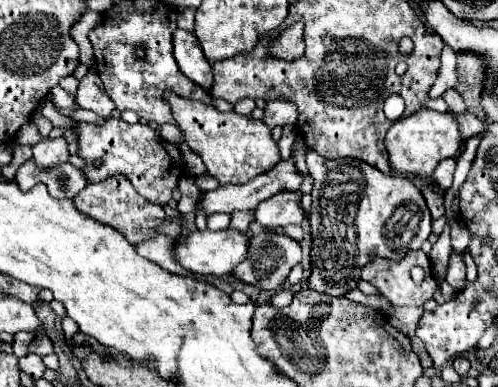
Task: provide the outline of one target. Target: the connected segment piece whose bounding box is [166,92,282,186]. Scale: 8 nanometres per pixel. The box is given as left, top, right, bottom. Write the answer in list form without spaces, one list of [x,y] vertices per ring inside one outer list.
[[[166,92],[166,100],[170,100],[174,120],[180,124],[184,134],[184,142],[204,160],[208,172],[218,178],[220,186],[246,184],[282,160],[278,142],[262,120],[240,116],[236,112],[218,112],[214,106],[206,106],[196,100],[182,100],[180,96],[174,96],[174,92]]]

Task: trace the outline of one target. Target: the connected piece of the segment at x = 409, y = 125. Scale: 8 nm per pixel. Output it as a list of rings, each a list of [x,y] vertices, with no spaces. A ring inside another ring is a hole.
[[[420,108],[412,116],[396,120],[386,134],[386,150],[390,156],[390,166],[402,174],[432,174],[440,160],[456,156],[462,142],[458,120],[452,112],[436,112]]]

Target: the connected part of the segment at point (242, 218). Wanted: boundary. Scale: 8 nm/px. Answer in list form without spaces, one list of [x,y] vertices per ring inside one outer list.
[[[254,210],[232,212],[232,222],[230,222],[230,228],[240,230],[240,232],[246,232],[246,230],[248,230],[248,224],[250,224],[250,220],[252,220],[252,218],[254,218]]]

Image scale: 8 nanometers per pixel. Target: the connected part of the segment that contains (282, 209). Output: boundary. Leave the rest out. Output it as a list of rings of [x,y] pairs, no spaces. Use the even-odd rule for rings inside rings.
[[[278,192],[278,196],[270,196],[256,206],[256,222],[264,226],[288,226],[302,224],[306,220],[300,208],[300,192]]]

